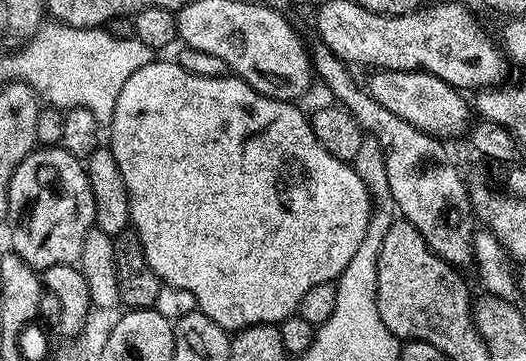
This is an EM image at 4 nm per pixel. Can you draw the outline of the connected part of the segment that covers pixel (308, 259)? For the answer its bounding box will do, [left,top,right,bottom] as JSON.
[108,61,372,333]

